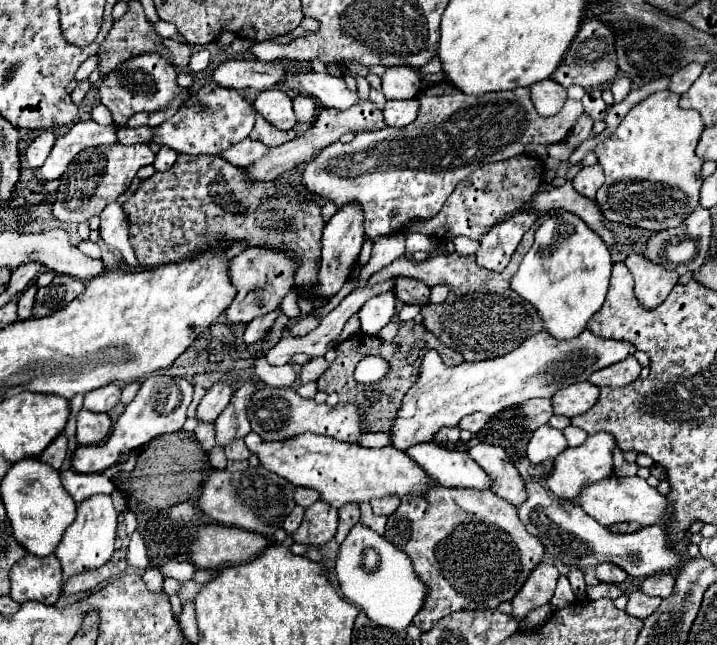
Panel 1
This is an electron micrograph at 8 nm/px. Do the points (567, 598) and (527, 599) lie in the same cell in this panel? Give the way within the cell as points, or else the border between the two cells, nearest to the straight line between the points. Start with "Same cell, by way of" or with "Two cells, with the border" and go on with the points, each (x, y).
Two cells, with the border (550, 603), (551, 599), (553, 598), (555, 589), (557, 588), (557, 583), (560, 575)

